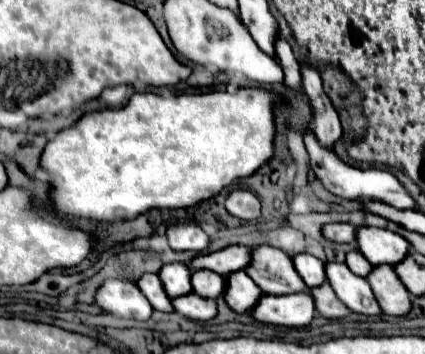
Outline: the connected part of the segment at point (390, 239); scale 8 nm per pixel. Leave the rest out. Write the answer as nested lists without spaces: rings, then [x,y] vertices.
[[[360,227],[356,229],[358,251],[376,267],[376,265],[396,265],[408,253],[408,241],[390,231],[380,227]]]

